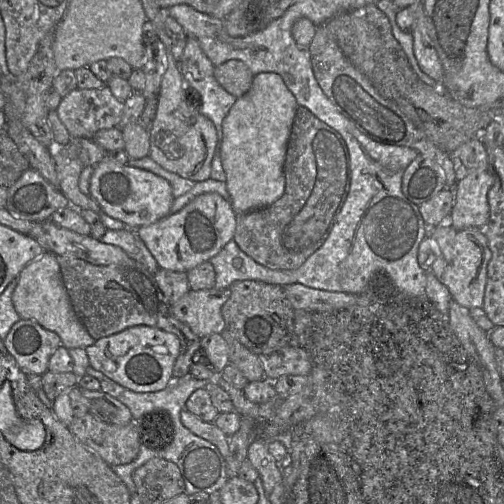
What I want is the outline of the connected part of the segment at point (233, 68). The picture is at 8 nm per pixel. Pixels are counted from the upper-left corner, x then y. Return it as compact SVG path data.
M229 60L214 67L213 77L228 93L241 98L251 88L255 76L242 61Z

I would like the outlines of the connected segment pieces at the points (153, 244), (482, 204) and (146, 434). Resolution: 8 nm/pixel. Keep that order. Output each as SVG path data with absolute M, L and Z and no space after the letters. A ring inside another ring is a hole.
M217 193L197 196L177 213L170 213L164 219L136 229L136 233L146 244L160 268L188 272L202 262L209 261L234 238L237 214L231 201Z
M488 170L467 171L455 185L454 203L449 215L452 227L485 229L489 219L488 192L494 183Z
M163 410L154 411L138 422L141 444L162 450L173 441L173 423L169 414Z

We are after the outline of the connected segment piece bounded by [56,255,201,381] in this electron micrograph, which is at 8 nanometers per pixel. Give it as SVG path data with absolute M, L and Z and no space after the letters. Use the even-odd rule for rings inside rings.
M56 255L56 259L73 310L92 338L98 340L133 326L159 328L180 340L172 381L190 376L191 366L201 352L201 338L174 316L173 304L162 293L155 275L141 261L131 258L122 264L104 266L74 256Z

